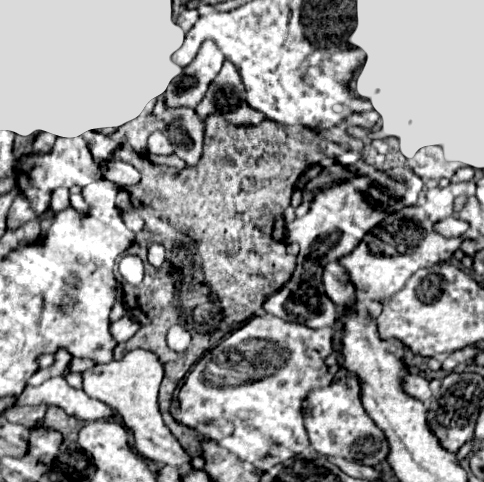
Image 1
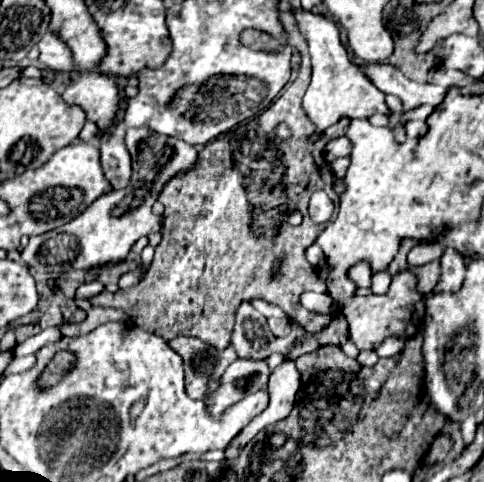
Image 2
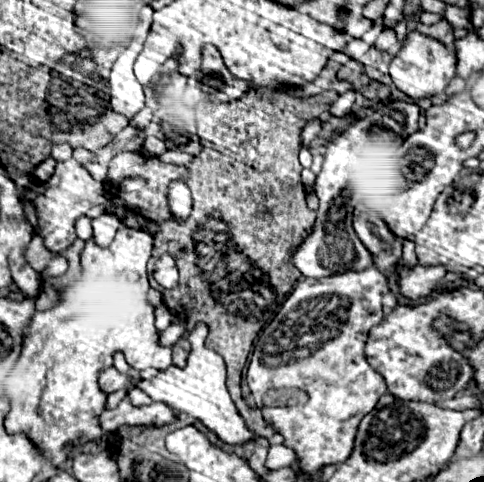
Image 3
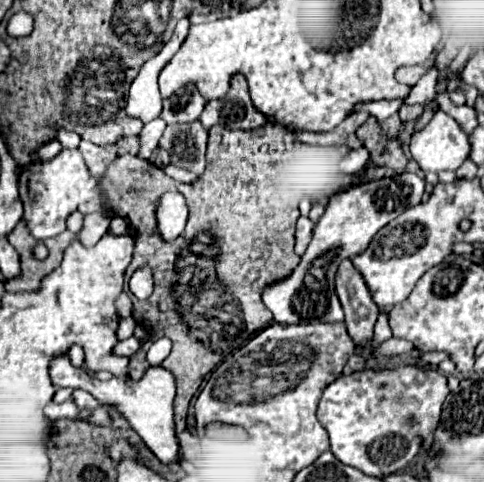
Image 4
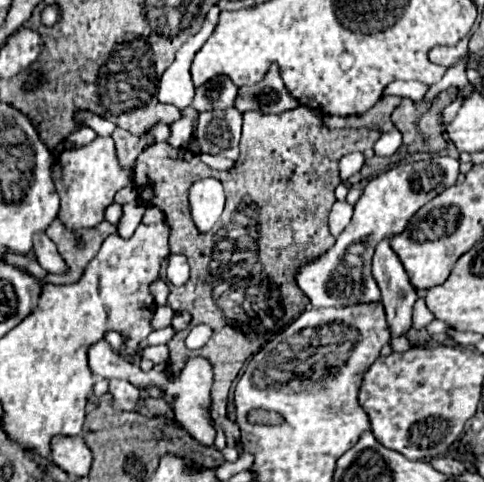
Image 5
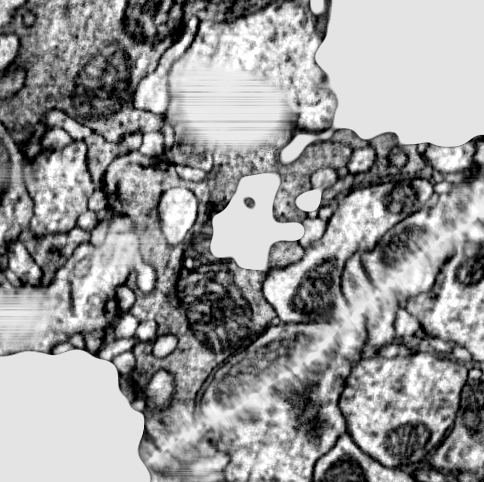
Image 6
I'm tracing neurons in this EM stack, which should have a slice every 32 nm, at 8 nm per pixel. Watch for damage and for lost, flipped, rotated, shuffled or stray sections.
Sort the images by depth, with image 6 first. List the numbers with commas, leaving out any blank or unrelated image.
6, 5, 4, 3, 2, 1

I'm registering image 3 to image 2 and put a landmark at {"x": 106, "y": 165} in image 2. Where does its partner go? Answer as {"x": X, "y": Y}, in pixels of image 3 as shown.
{"x": 379, "y": 223}

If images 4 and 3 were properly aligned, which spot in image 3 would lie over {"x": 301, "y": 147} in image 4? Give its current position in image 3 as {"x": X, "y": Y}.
{"x": 287, "y": 103}

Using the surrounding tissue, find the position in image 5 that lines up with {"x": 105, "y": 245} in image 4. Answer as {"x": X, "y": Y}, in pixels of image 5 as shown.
{"x": 142, "y": 233}

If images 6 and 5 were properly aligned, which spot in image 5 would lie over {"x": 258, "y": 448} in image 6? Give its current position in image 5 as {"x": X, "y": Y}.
{"x": 280, "y": 447}

